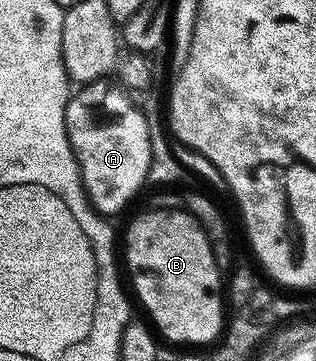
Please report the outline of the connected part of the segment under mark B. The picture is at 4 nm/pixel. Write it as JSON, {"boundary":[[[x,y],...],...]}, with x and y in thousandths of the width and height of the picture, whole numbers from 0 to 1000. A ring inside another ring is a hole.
{"boundary":[[[462,584],[430,598],[399,629],[399,740],[411,748],[411,784],[453,856],[475,870],[472,892],[484,914],[516,942],[525,936],[538,950],[674,953],[706,925],[709,762],[677,717],[652,637],[598,584]]]}

